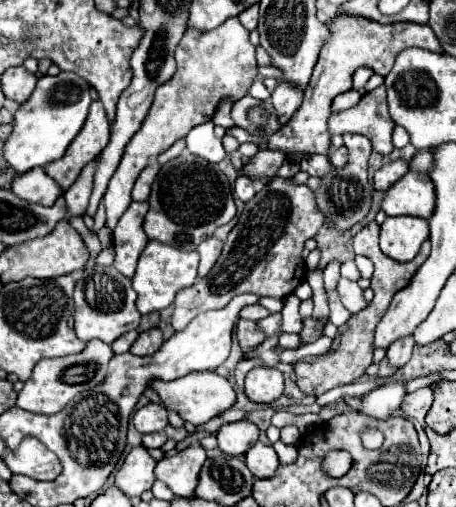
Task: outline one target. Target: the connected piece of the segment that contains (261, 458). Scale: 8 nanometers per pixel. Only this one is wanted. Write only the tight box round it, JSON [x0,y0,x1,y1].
[244,442,278,478]

